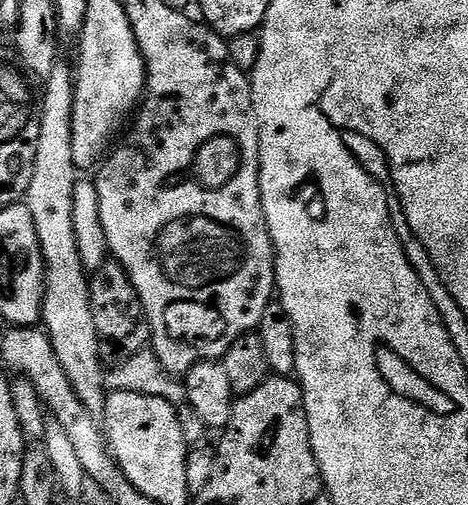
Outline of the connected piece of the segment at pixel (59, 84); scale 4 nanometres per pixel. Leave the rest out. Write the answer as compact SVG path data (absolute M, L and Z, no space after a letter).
M56 61L53 71L45 78L47 85L41 89L41 135L37 135L37 159L33 163L33 183L29 183L25 203L29 207L29 215L33 215L33 227L37 227L37 239L41 243L41 251L47 268L45 279L45 299L43 300L43 319L45 332L51 338L53 351L57 351L57 359L61 359L61 367L65 367L65 375L69 375L69 383L73 383L73 391L81 403L85 403L85 411L96 419L105 415L107 402L107 379L105 366L99 360L99 336L93 323L93 307L91 306L91 282L89 270L81 263L81 251L77 251L77 235L73 231L73 187L77 180L77 170L73 163L73 103L75 102L75 73L65 63Z

